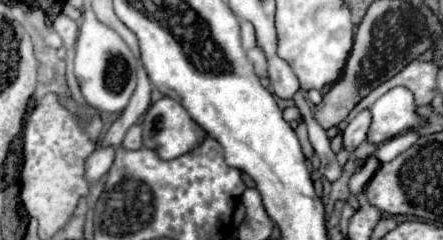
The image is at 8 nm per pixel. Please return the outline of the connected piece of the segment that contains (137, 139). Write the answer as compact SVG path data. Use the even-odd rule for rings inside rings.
M135 124L135 126L131 126L129 130L127 130L127 134L125 134L125 140L123 140L123 144L121 144L125 150L139 150L143 144L141 144L141 126L139 124Z

